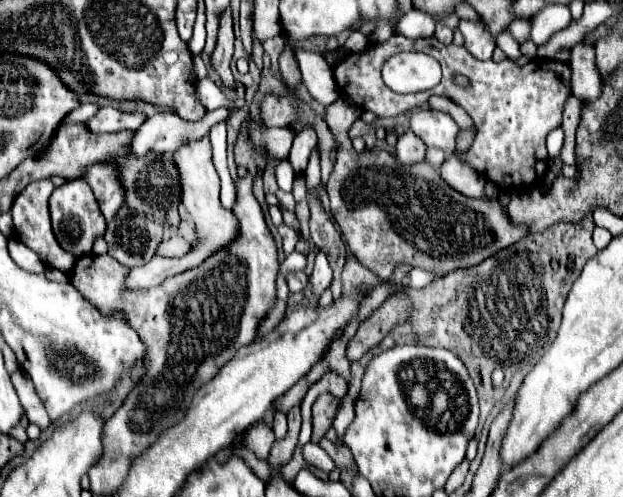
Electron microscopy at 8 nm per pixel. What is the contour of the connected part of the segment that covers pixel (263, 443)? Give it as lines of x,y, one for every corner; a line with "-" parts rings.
253,424
251,428
245,430
243,440
245,440
245,446
257,458
265,460
269,456
269,452
271,452
271,446
275,442
275,436
273,436
273,430
267,424

